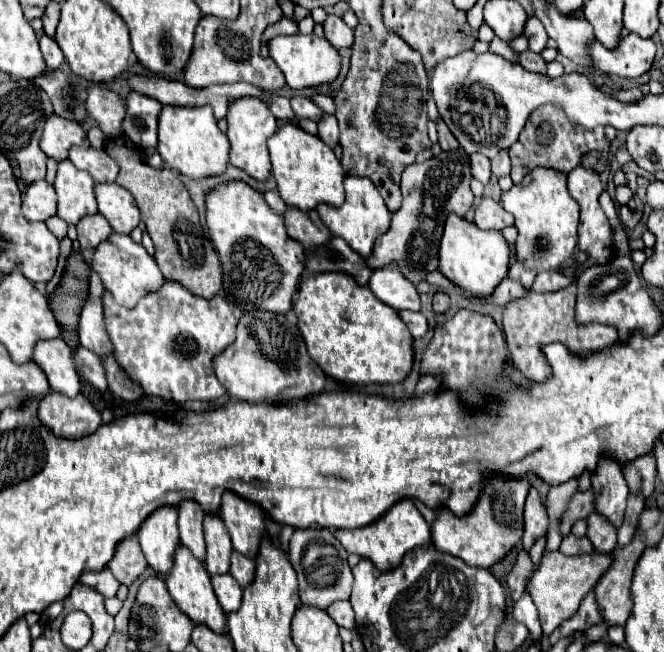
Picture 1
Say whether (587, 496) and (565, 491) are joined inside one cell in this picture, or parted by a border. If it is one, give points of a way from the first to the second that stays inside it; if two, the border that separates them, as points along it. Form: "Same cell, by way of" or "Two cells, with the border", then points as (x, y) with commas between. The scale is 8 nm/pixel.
Two cells, with the border (563, 537), (561, 531), (562, 522), (564, 521), (567, 511), (569, 510), (570, 502), (573, 500), (573, 497), (579, 492)

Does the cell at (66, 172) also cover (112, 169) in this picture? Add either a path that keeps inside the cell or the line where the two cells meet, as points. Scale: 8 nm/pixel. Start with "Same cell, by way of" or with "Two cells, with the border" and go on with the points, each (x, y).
Two cells, with the border (68, 159), (77, 169), (89, 173), (96, 184)

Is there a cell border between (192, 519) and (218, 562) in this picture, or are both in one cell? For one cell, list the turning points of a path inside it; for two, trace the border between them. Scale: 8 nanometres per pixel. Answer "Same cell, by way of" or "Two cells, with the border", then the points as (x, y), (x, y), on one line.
Two cells, with the border (204, 562), (206, 545), (203, 533), (203, 521), (206, 514)

